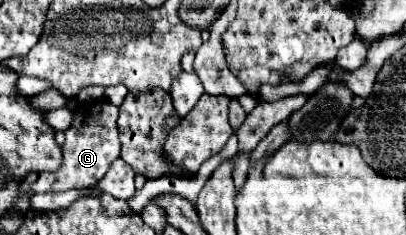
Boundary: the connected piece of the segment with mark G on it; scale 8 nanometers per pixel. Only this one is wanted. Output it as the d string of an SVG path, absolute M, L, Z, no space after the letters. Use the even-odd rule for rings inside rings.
M103 103L97 113L77 113L73 119L73 127L65 131L65 143L63 149L63 165L55 173L31 173L27 181L23 181L23 189L27 193L43 193L43 191L67 191L67 189L87 189L95 187L111 163L119 157L121 143L117 135L117 113L119 109L115 105ZM81 115L81 119L79 119Z

